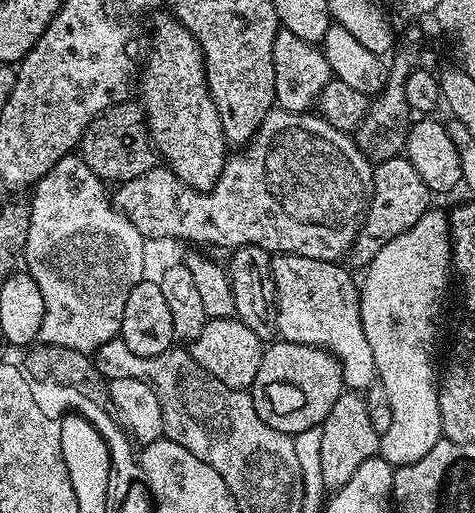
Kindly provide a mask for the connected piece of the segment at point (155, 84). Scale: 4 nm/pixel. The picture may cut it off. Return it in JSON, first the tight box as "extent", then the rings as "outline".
{"extent":[140,16,228,190],"outline":[[[173,16],[162,18],[154,26],[154,39],[150,42],[150,55],[146,58],[146,67],[140,70],[140,90],[142,86],[142,98],[140,97],[140,105],[146,112],[146,124],[150,131],[150,141],[154,144],[154,149],[160,155],[161,161],[178,177],[184,184],[188,184],[194,190],[211,190],[218,182],[220,172],[224,168],[228,157],[228,143],[224,136],[224,128],[220,124],[220,112],[216,112],[216,104],[210,95],[208,88],[208,80],[206,79],[206,69],[204,68],[204,60],[202,59],[202,49],[200,44],[192,36],[192,32],[188,32],[188,28],[184,28],[182,23]]]}

